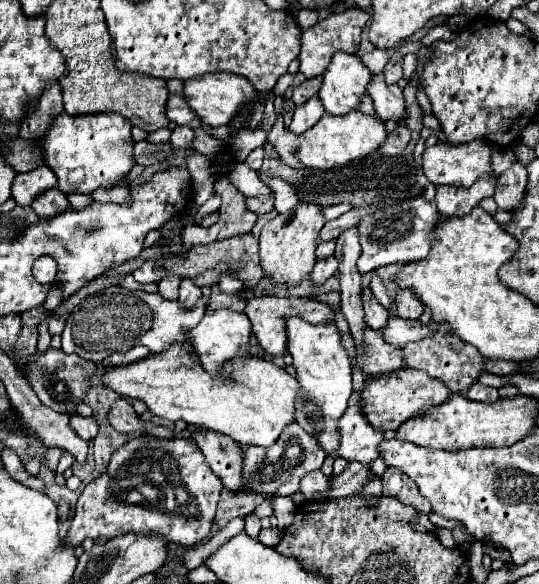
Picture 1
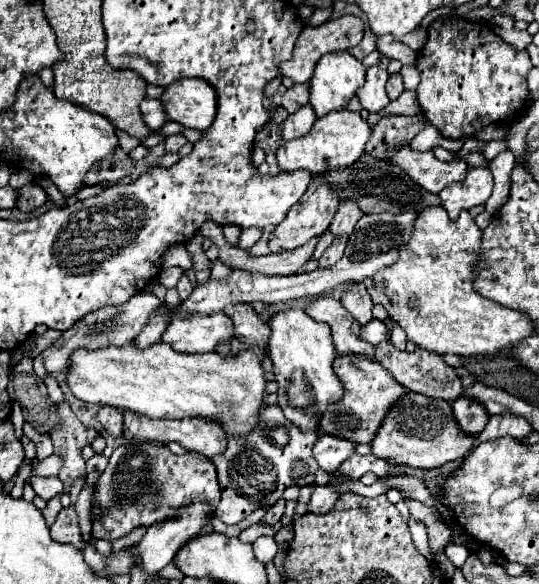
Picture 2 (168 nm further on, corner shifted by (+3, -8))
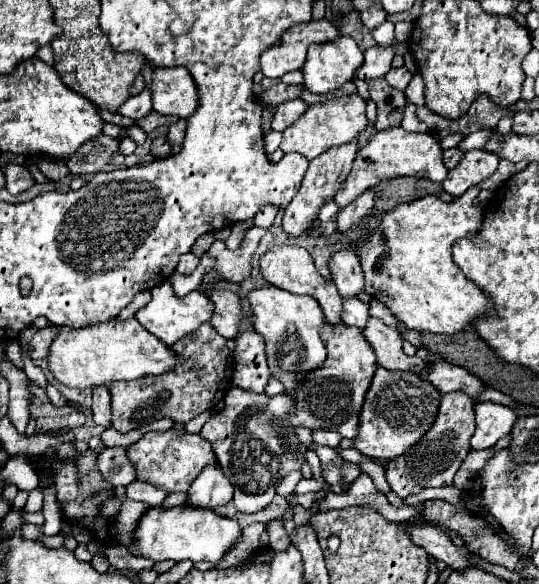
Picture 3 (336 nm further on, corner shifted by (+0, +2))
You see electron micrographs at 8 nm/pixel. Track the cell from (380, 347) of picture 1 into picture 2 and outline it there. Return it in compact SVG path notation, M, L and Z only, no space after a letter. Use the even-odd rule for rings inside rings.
M322 296L312 300L304 312L318 320L318 322L326 322L332 330L332 338L334 338L334 348L338 354L364 354L364 356L374 356L374 346L360 340L358 332L360 332L360 324L356 324L356 320L352 320L352 314L348 310L344 310L344 306L340 304L340 300Z

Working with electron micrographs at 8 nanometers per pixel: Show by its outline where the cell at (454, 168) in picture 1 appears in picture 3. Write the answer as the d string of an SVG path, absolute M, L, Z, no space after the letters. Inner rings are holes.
M401 126L387 128L383 132L377 132L369 140L369 144L357 152L351 174L347 176L347 180L341 184L341 188L335 194L335 204L339 208L349 206L363 190L367 190L369 186L375 186L379 180L385 180L385 178L417 176L417 178L429 178L441 184L447 178L447 174L449 170L443 166L443 148L439 146L439 140L433 134L407 132Z

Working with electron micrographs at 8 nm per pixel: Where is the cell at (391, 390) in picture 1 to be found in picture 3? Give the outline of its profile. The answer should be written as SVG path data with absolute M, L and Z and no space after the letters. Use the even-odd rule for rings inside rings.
M325 324L321 328L321 340L327 346L327 360L321 368L307 374L305 382L297 388L291 424L309 430L335 430L343 438L355 438L359 434L359 410L363 410L367 386L371 386L371 378L377 370L375 354L371 344L363 340L363 332L353 326Z

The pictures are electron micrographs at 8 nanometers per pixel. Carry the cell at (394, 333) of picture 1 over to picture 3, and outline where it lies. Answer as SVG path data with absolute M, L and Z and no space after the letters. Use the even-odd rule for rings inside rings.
M343 298L343 322L347 326L357 326L363 330L369 320L369 304L359 298Z

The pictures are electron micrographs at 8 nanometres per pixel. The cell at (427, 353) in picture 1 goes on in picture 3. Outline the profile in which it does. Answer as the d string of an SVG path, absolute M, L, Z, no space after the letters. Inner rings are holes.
M369 318L363 336L373 346L379 366L387 370L405 370L423 376L431 368L431 362L421 360L419 356L407 356L401 348L403 338L377 318Z

